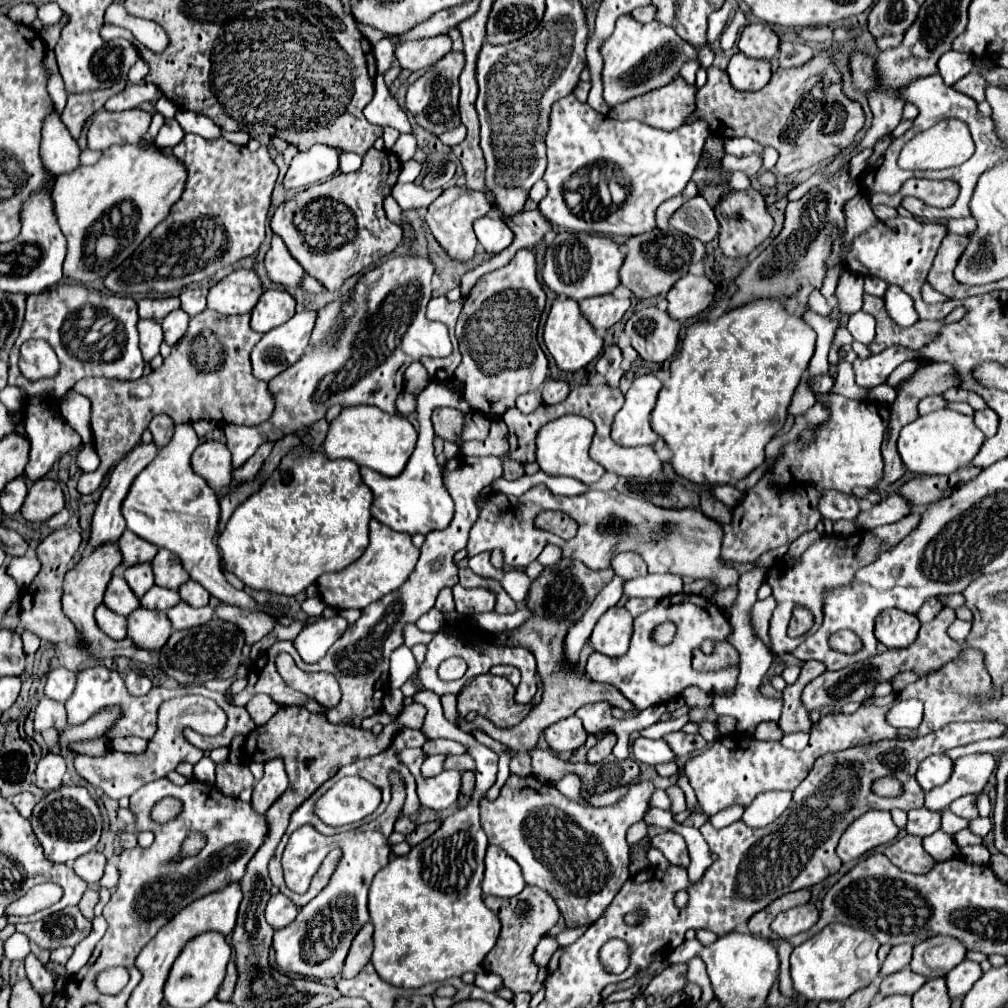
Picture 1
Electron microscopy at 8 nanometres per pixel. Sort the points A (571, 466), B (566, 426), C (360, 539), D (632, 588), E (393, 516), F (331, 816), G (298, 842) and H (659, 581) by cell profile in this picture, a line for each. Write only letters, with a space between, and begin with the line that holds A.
A B
C
D H
E
F
G

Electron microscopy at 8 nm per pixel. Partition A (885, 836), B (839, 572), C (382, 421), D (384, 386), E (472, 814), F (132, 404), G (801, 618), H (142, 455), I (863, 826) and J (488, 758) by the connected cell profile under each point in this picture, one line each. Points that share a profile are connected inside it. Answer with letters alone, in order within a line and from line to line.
A I
B
C
D
E J
F
G
H

